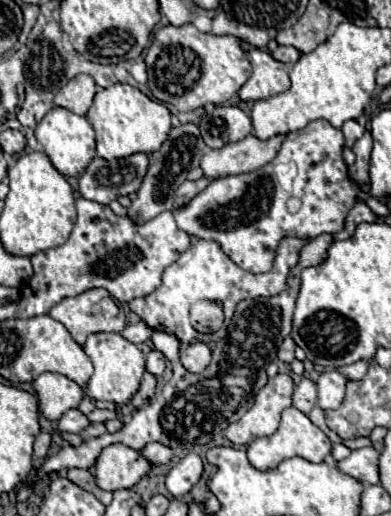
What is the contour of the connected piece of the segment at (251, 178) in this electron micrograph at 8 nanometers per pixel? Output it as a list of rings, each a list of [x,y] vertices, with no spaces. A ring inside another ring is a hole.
[[[325,119],[311,121],[305,129],[299,129],[295,133],[285,135],[277,157],[271,163],[267,163],[265,167],[259,167],[259,169],[255,169],[251,173],[243,173],[243,175],[215,179],[209,183],[209,187],[205,187],[205,191],[195,195],[185,207],[173,209],[173,217],[177,221],[177,227],[181,227],[181,231],[185,231],[193,237],[211,239],[211,241],[219,243],[221,249],[225,251],[225,255],[241,269],[245,269],[249,273],[265,273],[273,267],[275,251],[277,251],[277,245],[283,237],[301,237],[301,239],[309,237],[309,239],[313,239],[321,233],[337,233],[345,227],[345,215],[355,205],[355,197],[357,197],[359,189],[349,179],[347,165],[341,157],[341,151],[343,151],[341,129],[331,127]],[[287,161],[293,161],[297,165],[297,177],[293,183],[293,191],[285,191],[281,187],[281,183],[277,181],[275,171],[273,171],[277,163],[287,163]]]

